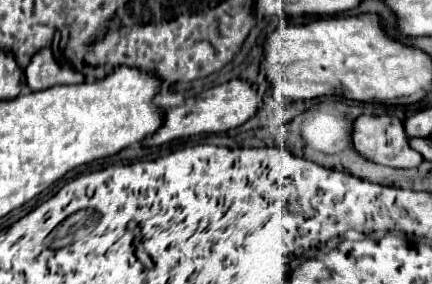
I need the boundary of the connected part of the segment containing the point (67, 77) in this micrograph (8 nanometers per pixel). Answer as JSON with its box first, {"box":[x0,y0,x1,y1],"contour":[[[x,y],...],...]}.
{"box":[26,46,84,90],"contour":[[[52,46],[38,50],[30,64],[26,66],[26,80],[30,90],[42,90],[42,88],[52,88],[56,84],[78,84],[84,82],[84,76],[72,68],[60,68],[56,60],[52,58]]]}

